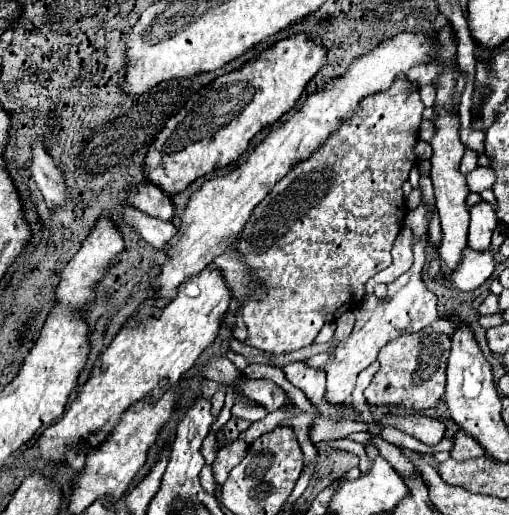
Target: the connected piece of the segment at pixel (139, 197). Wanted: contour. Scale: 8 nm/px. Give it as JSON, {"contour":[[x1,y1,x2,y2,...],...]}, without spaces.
{"contour":[[144,183,136,191,132,191,132,205,156,219,162,221,174,219,174,205,170,197,160,187,154,187,152,183]]}

